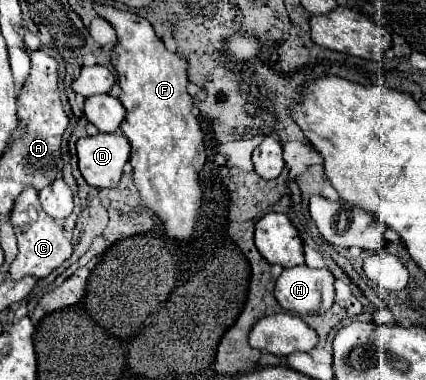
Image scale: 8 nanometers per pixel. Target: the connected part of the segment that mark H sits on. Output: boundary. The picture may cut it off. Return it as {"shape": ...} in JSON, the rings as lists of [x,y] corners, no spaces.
{"shape":[[[309,266],[285,268],[283,274],[275,280],[273,296],[277,302],[299,316],[303,314],[321,314],[325,310],[325,288],[329,276],[329,306],[333,306],[333,274],[327,268],[313,270]]]}

